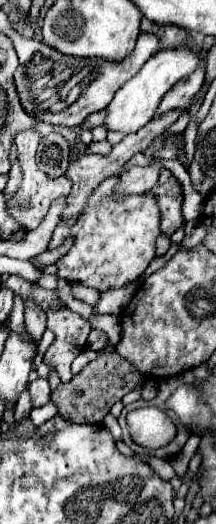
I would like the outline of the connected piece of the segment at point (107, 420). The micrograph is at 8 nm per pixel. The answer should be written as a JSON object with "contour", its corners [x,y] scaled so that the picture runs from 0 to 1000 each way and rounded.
{"contour":[[[509,786],[486,794],[477,802],[477,813],[509,823],[537,842],[560,840],[560,815],[542,798],[532,798]]]}

